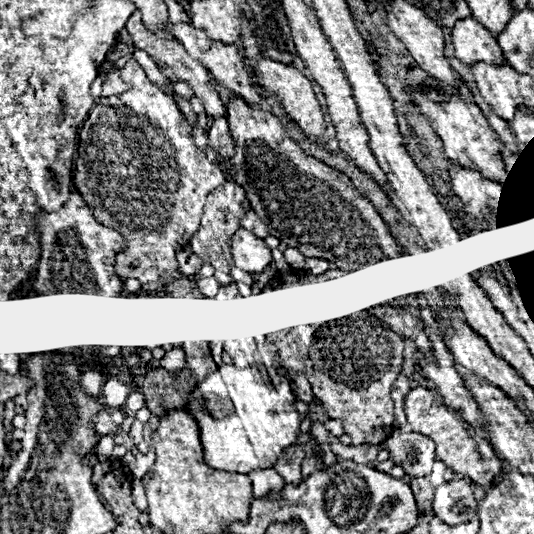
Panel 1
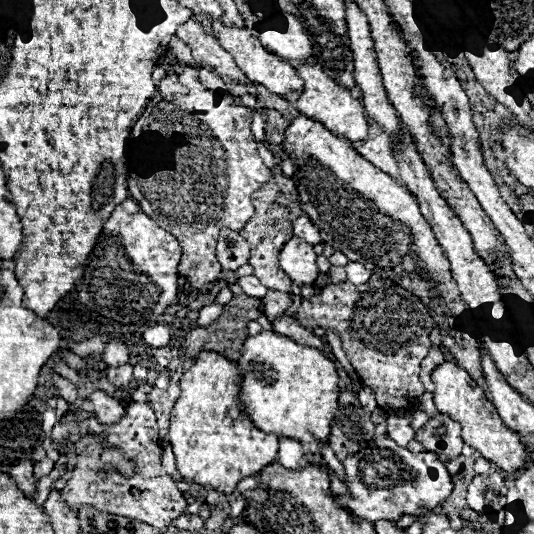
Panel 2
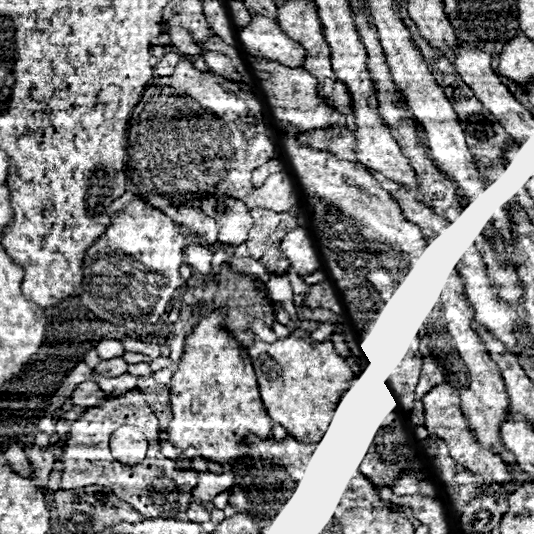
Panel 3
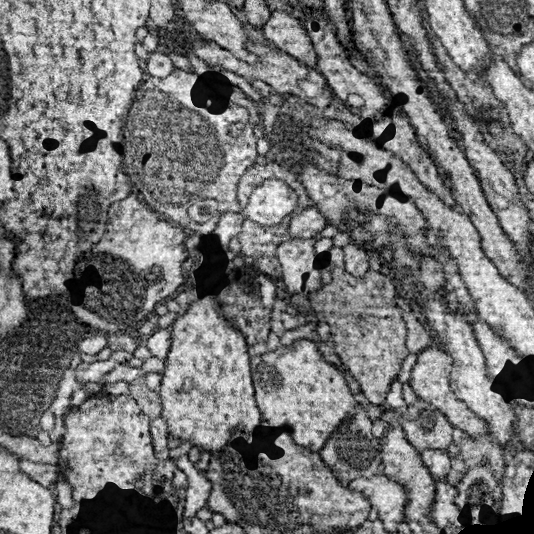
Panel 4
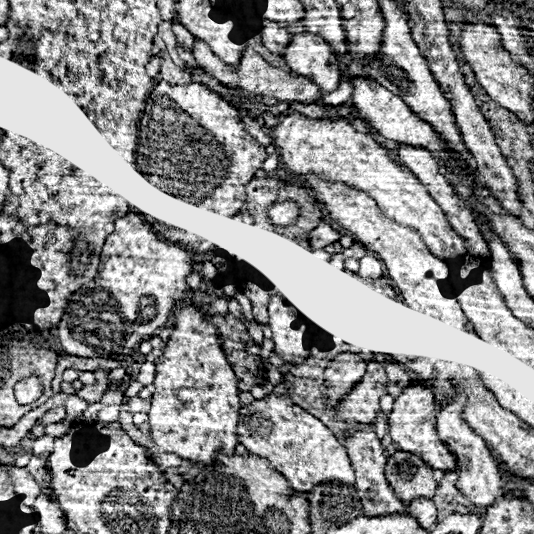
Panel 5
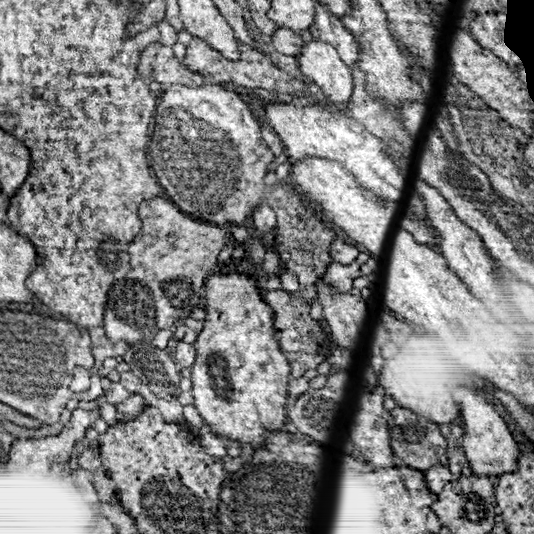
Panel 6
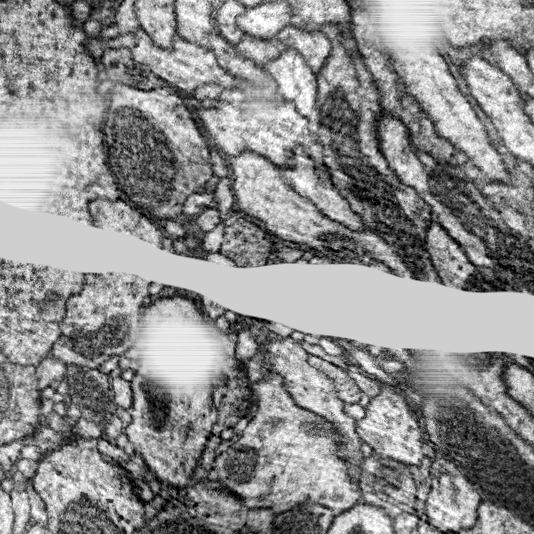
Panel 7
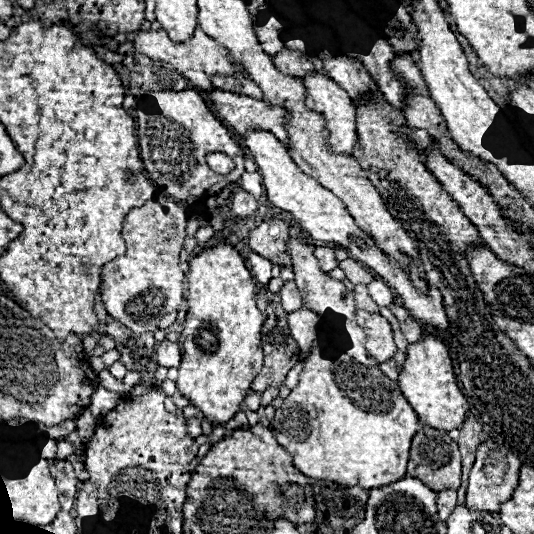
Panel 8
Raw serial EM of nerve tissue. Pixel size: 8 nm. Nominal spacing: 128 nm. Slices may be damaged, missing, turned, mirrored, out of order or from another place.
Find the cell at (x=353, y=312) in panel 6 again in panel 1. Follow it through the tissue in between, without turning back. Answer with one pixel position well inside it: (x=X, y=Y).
(x=250, y=254)

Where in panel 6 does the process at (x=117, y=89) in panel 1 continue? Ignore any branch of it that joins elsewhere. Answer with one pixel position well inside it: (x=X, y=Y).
(x=168, y=70)

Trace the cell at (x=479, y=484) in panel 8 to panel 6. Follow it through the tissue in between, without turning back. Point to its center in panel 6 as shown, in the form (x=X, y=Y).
(x=492, y=451)

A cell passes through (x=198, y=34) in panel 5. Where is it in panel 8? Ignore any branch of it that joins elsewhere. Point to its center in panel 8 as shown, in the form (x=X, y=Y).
(x=176, y=2)

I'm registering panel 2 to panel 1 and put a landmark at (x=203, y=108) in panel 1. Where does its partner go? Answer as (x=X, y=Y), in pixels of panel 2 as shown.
(x=257, y=114)

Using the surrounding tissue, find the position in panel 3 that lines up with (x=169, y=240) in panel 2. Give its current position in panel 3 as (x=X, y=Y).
(x=166, y=223)

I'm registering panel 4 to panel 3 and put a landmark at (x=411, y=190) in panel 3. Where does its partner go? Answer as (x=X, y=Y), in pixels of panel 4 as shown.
(x=421, y=179)

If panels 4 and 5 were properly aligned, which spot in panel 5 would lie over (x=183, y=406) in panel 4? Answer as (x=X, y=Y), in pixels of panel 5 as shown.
(x=170, y=433)

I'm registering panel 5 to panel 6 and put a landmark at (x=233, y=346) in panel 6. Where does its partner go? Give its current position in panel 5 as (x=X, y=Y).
(x=191, y=365)

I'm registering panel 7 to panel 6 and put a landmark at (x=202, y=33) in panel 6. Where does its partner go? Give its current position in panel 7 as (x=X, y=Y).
(x=160, y=33)

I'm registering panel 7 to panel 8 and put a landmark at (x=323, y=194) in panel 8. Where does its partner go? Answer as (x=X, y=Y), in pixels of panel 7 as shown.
(x=291, y=198)

